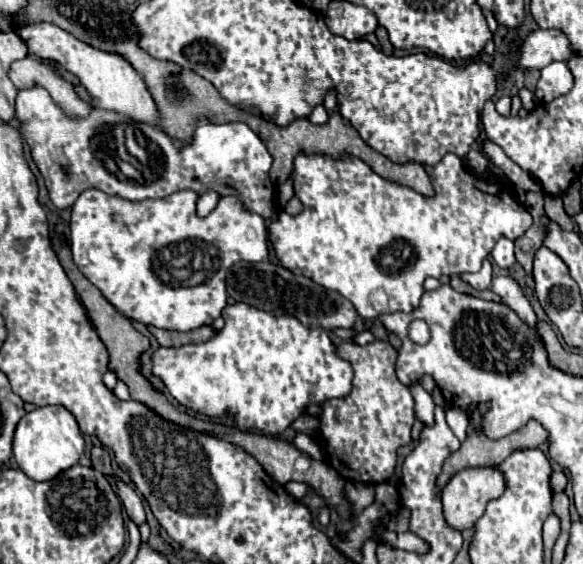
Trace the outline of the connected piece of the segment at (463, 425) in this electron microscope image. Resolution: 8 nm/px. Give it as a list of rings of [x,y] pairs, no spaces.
[[[448,408],[446,410],[446,420],[448,420],[448,425],[455,436],[460,442],[463,442],[467,437],[467,428],[469,426],[467,413],[463,410],[458,410],[458,408]]]

